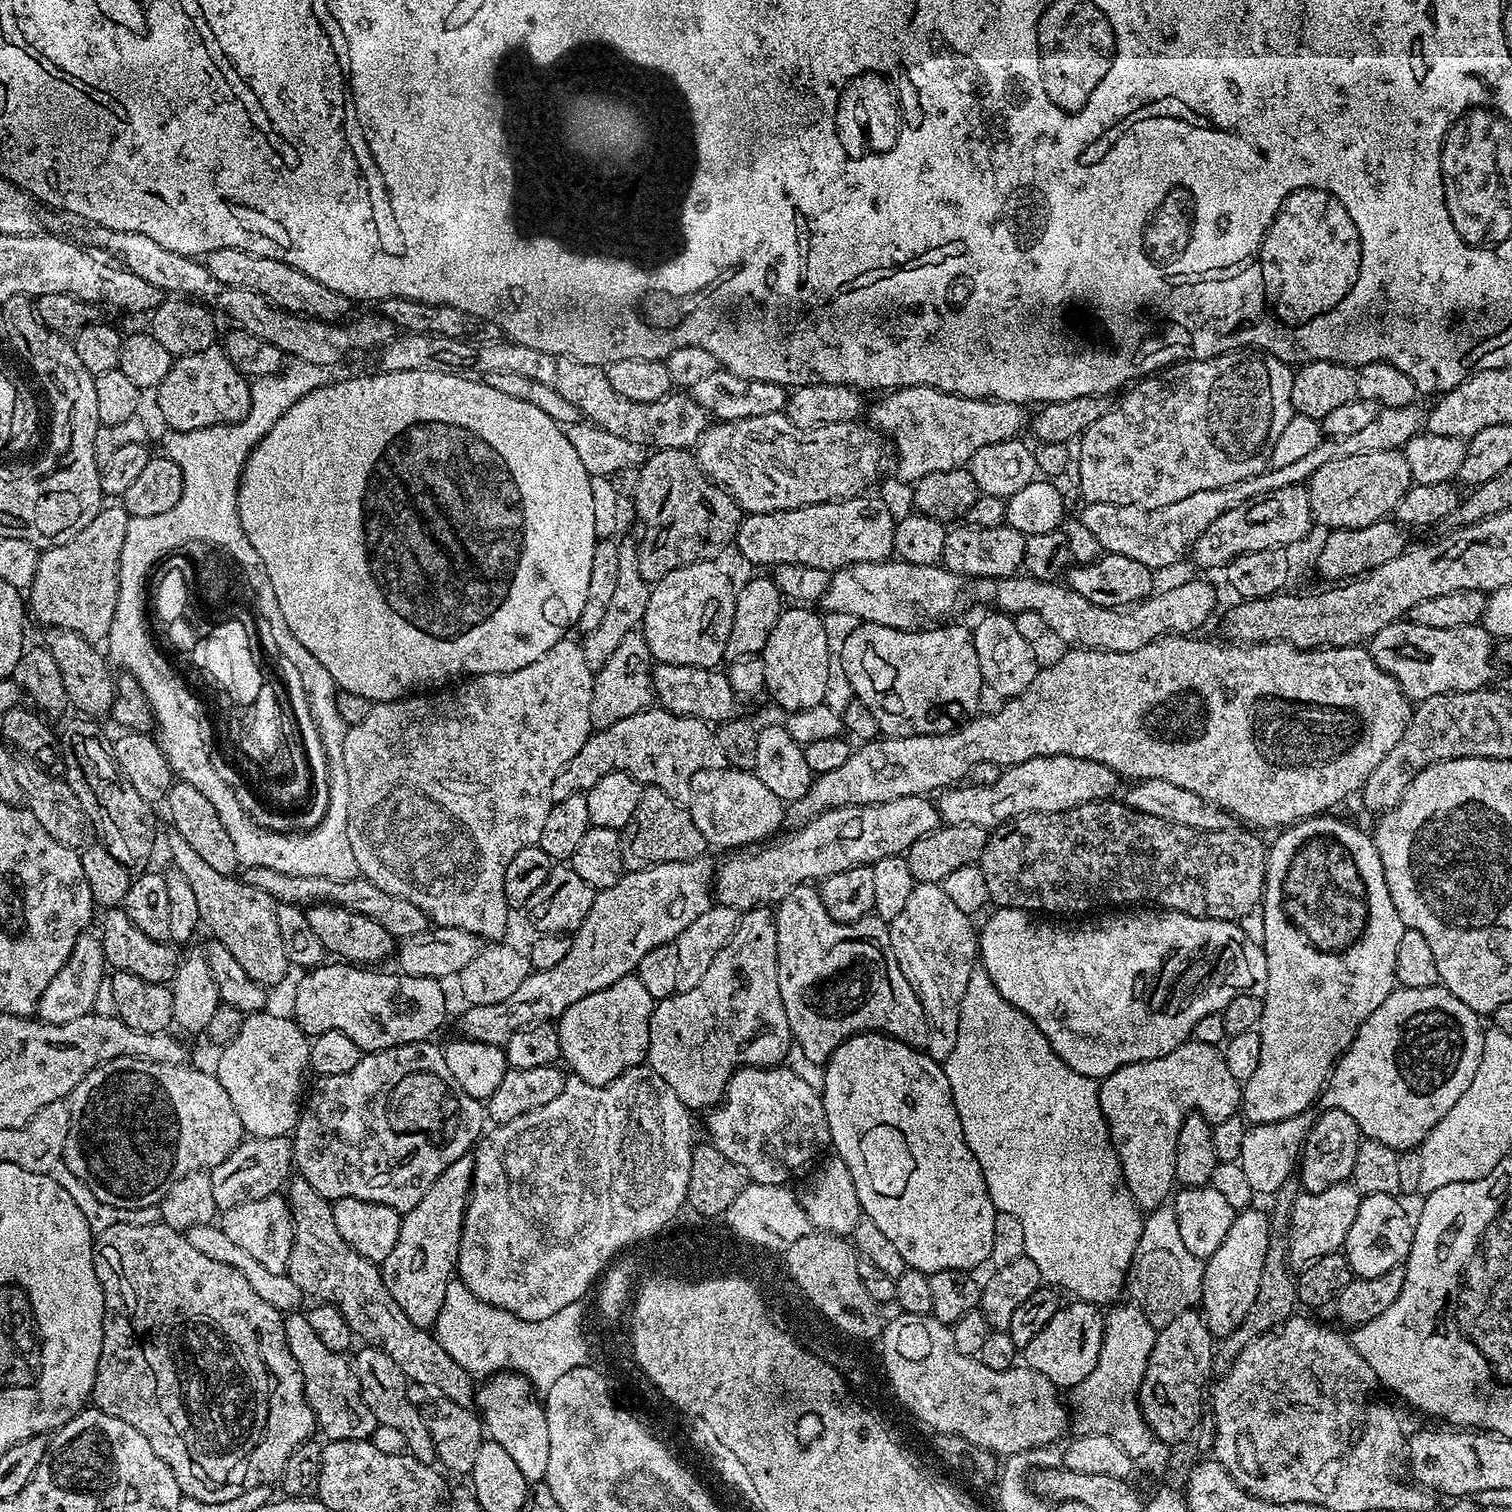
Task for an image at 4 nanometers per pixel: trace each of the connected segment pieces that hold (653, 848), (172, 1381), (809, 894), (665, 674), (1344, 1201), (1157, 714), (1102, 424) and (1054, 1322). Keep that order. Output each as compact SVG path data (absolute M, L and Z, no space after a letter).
M651 786L641 791L634 818L630 818L628 825L620 832L622 858L627 871L637 872L640 868L649 868L655 864L695 860L696 857L705 855L706 843L695 828L690 812L683 807L680 809L676 802L673 797Z
M162 1222L155 1223L114 1223L95 1237L92 1255L96 1277L104 1289L104 1296L132 1296L138 1328L128 1328L132 1320L128 1320L128 1316L116 1316L116 1312L112 1312L112 1304L104 1304L102 1331L98 1336L100 1357L96 1363L96 1377L92 1382L91 1403L99 1411L120 1418L122 1422L138 1429L150 1442L154 1454L162 1452L162 1462L172 1462L170 1466L174 1466L174 1470L179 1473L177 1480L182 1480L180 1491L185 1497L195 1497L198 1492L196 1487L208 1490L222 1488L225 1492L237 1493L260 1485L271 1485L279 1477L293 1450L301 1444L309 1443L313 1439L312 1431L315 1433L318 1428L316 1415L304 1397L304 1379L300 1368L284 1340L281 1309L270 1306L270 1302L262 1302L262 1298L254 1294L254 1286L250 1286L250 1282L246 1282L246 1278L232 1266L214 1262L214 1258L206 1258L206 1254L198 1254L198 1250L190 1246L185 1233L175 1232Z
M807 883L790 890L790 894L775 905L774 919L778 934L778 994L782 994L782 1006L790 1022L795 1047L800 1048L810 1062L827 1064L840 1044L858 1032L882 1032L912 1048L923 1049L927 1045L928 1019L924 1007L910 982L906 982L898 958L894 958L888 924L879 916L864 916L853 924L838 922L826 914L819 891Z
M657 663L652 671L652 689L659 707L666 712L675 714L675 716L697 717L708 724L721 724L737 715L736 704L738 705L738 697L734 695L727 675L720 670L682 666L681 664Z
M1345 1182L1338 1186L1330 1186L1330 1190L1322 1190L1321 1192L1305 1192L1301 1191L1295 1197L1292 1203L1290 1229L1292 1233L1287 1233L1287 1263L1294 1266L1293 1269L1299 1270L1313 1264L1318 1258L1322 1258L1331 1252L1341 1251L1344 1247L1344 1239L1346 1234L1350 1234L1350 1225L1354 1222L1354 1217L1358 1215L1358 1206L1362 1197L1357 1192L1356 1187L1351 1182Z
M1159 636L1156 640L1151 640L1146 646L1142 646L1138 650L1133 652L1098 652L1090 648L1077 648L1073 647L1068 650L1068 653L1057 662L1053 668L1037 671L1036 680L1028 687L1021 696L1011 697L1000 709L997 710L993 716L984 716L985 714L977 715L975 718L969 719L965 728L957 727L955 730L945 730L942 732L936 732L932 736L889 736L887 738L877 738L869 742L864 742L859 745L851 754L850 758L846 758L846 763L842 766L838 766L838 770L830 770L829 772L819 773L813 779L812 785L803 798L795 801L794 808L804 815L804 818L813 818L820 815L821 812L828 812L831 808L846 808L849 806L863 806L866 804L881 804L882 802L890 802L894 798L906 798L907 796L927 796L931 797L932 792L939 793L941 790L947 790L953 786L959 785L963 776L967 777L974 765L978 762L994 762L1001 766L1011 766L1014 764L1022 764L1027 760L1034 759L1035 756L1073 756L1074 758L1082 758L1083 760L1093 760L1099 764L1106 765L1107 768L1111 768L1113 772L1124 776L1138 776L1139 781L1145 780L1169 780L1174 782L1174 786L1178 786L1182 790L1190 790L1194 794L1198 794L1204 800L1207 800L1209 804L1231 814L1237 821L1245 820L1245 825L1251 826L1253 829L1261 830L1260 828L1276 828L1275 830L1283 829L1285 826L1291 826L1293 824L1300 823L1301 820L1311 820L1321 814L1327 813L1328 808L1332 808L1335 804L1340 804L1347 798L1351 792L1359 793L1364 787L1366 778L1370 778L1370 774L1374 774L1374 770L1382 762L1382 758L1386 758L1386 754L1390 754L1390 750L1394 750L1394 746L1398 746L1398 742L1402 738L1402 734L1407 730L1408 724L1412 720L1412 713L1414 711L1413 705L1410 703L1407 696L1405 696L1403 690L1398 686L1396 680L1390 678L1390 674L1386 674L1382 671L1372 658L1372 653L1367 647L1357 646L1354 648L1309 648L1307 650L1301 650L1293 648L1290 644L1282 644L1279 642L1269 642L1267 644L1249 644L1240 642L1228 642L1232 644L1215 644L1212 640L1196 640L1200 638L1193 638L1192 636Z
M1237 350L1223 352L1220 356L1211 356L1205 360L1181 360L1179 364L1173 364L1151 376L1143 377L1139 382L1133 383L1123 393L1125 396L1079 437L1078 472L1080 468L1080 492L1085 496L1083 499L1090 504L1110 502L1139 508L1165 508L1174 502L1182 502L1182 498L1190 498L1190 494L1198 494L1198 490L1218 490L1234 486L1246 478L1261 476L1269 467L1274 442L1278 442L1286 422L1290 422L1294 415L1290 398L1292 374L1293 369L1277 356L1269 356L1259 350Z
M1084 1300L1068 1303L1061 1306L1054 1318L1050 1318L1050 1322L1046 1322L1046 1326L1042 1326L1042 1330L1038 1330L1033 1340L1022 1349L1023 1363L1060 1390L1075 1388L1090 1370L1094 1370L1094 1366L1098 1366L1104 1337L1105 1313L1097 1305L1087 1304Z

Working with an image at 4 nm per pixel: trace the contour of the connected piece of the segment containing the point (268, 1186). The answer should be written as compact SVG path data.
M288 1136L278 1138L241 1139L240 1145L217 1168L211 1169L210 1186L212 1201L217 1209L242 1206L242 1202L254 1202L267 1196L275 1196L281 1191L284 1179L294 1172L292 1140Z

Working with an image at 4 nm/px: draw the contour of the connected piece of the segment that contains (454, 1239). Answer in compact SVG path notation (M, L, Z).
M471 1155L446 1166L434 1186L422 1194L422 1202L403 1213L398 1242L394 1242L394 1250L390 1250L382 1262L384 1286L390 1298L412 1324L425 1330L435 1325L446 1298L446 1286L454 1276L464 1213L473 1195L474 1170L475 1162Z

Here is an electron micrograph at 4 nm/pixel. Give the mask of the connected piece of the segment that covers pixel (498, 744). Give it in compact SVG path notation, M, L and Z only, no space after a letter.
M565 638L565 639L563 639L563 640L559 640L559 641L558 641L558 642L554 642L554 646L550 646L550 650L546 650L546 654L542 654L542 658L538 658L538 662L530 662L530 666L522 666L522 670L514 670L514 671L513 671L513 672L487 672L487 674L486 674L486 675L484 675L484 676L474 676L474 677L471 677L471 678L468 678L468 679L465 679L465 680L464 680L464 681L463 681L463 682L460 682L460 683L464 683L464 682L465 682L465 684L460 684L460 685L458 685L458 686L457 686L457 688L452 688L452 689L450 689L450 690L449 690L449 692L440 692L440 691L444 691L444 690L436 690L436 691L433 691L433 692L436 692L436 693L434 693L434 694L433 694L433 696L424 696L424 695L428 695L428 694L412 694L412 695L409 695L409 696L408 696L408 697L407 697L407 698L401 698L401 699L398 699L398 700L385 700L385 701L383 701L383 702L376 702L376 703L373 703L373 706L372 706L372 709L371 709L371 710L370 710L370 714L366 714L366 718L365 718L365 719L364 719L364 720L363 720L363 721L362 721L362 722L358 722L358 723L357 723L357 724L353 724L353 725L351 725L351 727L349 727L349 729L348 729L348 733L347 733L347 734L346 734L346 738L345 738L345 739L344 739L344 761L345 761L345 762L346 762L346 778L350 778L350 818L349 818L349 819L348 819L348 833L349 833L349 834L350 834L350 850L354 850L354 862L358 862L358 866L359 866L359 867L360 867L360 876L361 876L361 877L363 877L363 879L366 879L366 880L368 880L368 881L369 881L369 882L371 882L371 883L372 883L372 884L373 884L373 885L374 885L374 886L378 886L378 890L386 890L386 894L390 894L390 895L391 895L391 896L397 896L397 897L398 897L398 898L406 898L406 902L414 902L414 906L418 906L418 910L422 910L422 914L426 914L426 915L427 915L427 916L428 916L428 919L429 919L429 921L431 921L431 923L432 923L432 924L433 924L433 925L435 925L435 927L437 927L437 928L456 928L456 929L457 929L457 930L458 930L458 931L466 931L466 932L469 932L469 933L470 933L470 934L472 934L472 935L474 935L474 936L479 936L479 937L480 937L480 939L481 939L481 941L484 941L484 942L500 942L500 941L503 941L503 940L504 940L504 939L505 939L505 936L504 936L504 931L506 931L506 930L507 930L507 928L508 928L508 911L510 911L510 905L509 905L509 902L508 902L508 900L507 900L507 899L506 899L506 898L505 898L505 896L504 896L504 875L505 875L505 874L506 874L506 866L507 866L507 865L508 865L508 863L509 863L509 862L510 862L510 858L514 858L514 854L518 854L518 850L526 850L526 849L527 849L527 848L531 848L531 847L533 847L533 846L536 846L536 845L539 845L539 843L540 843L540 839L541 839L541 838L542 838L542 826L543 826L543 825L544 825L544 823L546 823L546 814L550 814L550 810L551 810L551 809L552 809L552 805L553 805L553 803L554 803L554 801L553 801L553 799L552 799L552 787L553 787L553 786L554 786L554 778L558 778L558 774L559 774L559 773L560 773L560 772L561 772L561 770L562 770L562 769L564 769L564 767L565 767L565 766L566 766L566 765L568 765L568 763L569 763L569 762L570 762L570 758L574 758L574 754L578 754L578 750L582 750L582 746L583 746L583 745L584 745L584 743L586 743L586 742L587 742L587 741L588 741L588 737L589 737L589 735L590 735L590 733L591 733L591 732L592 732L592 731L593 731L593 727L592 727L592 723L591 723L591 722L590 722L590 698L591 698L591 697L592 697L592 678L593 678L593 675L594 675L594 674L593 674L593 673L592 673L592 671L591 671L591 670L590 670L590 668L589 668L589 667L588 667L588 666L586 666L586 658L585 658L585 657L584 657L584 649L583 649L583 647L581 647L581 645L580 645L580 644L579 644L579 643L577 643L577 641L576 641L576 644L575 644L575 642L574 642L574 641L572 641L572 638Z

